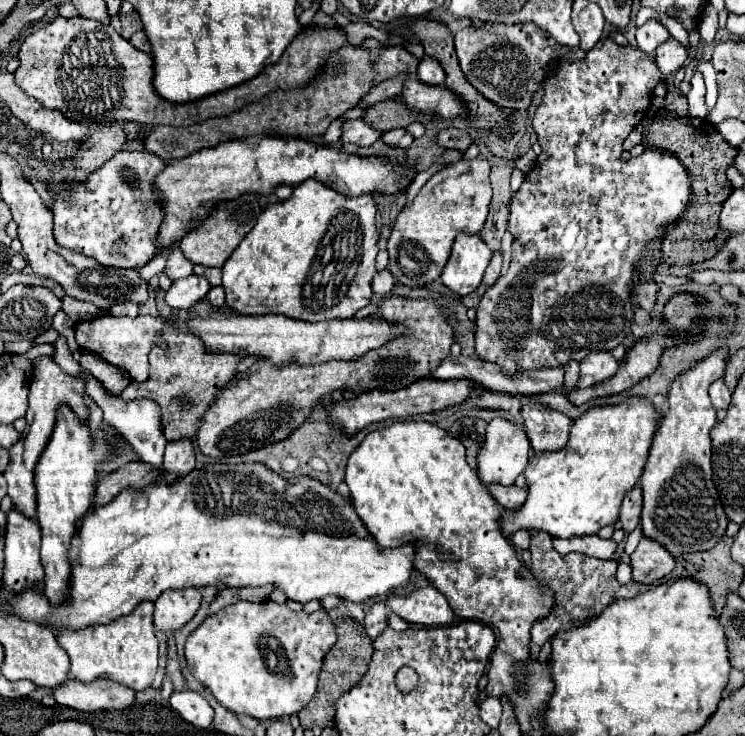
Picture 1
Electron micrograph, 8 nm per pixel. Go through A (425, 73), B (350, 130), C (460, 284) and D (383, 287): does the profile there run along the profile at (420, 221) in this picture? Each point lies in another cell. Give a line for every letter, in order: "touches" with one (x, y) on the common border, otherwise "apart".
A: apart
B: apart
C: touches (451, 246)
D: touches (391, 274)

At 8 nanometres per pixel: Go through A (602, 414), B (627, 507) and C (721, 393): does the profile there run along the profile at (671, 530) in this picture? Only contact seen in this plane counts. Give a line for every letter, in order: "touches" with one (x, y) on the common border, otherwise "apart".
A: touches (649, 450)
B: touches (642, 501)
C: touches (709, 396)

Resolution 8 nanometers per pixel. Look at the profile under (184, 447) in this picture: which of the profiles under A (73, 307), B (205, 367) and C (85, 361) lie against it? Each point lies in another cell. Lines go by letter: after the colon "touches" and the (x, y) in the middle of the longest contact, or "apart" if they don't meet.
A: apart
B: touches (179, 438)
C: apart

